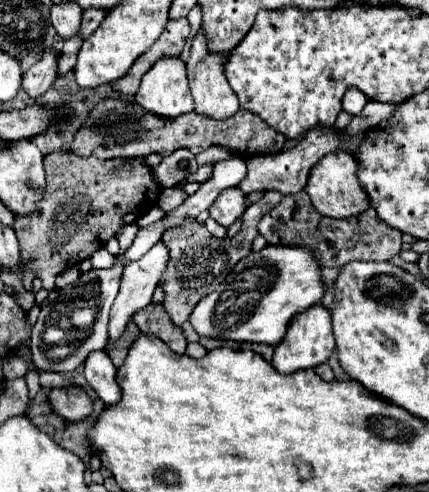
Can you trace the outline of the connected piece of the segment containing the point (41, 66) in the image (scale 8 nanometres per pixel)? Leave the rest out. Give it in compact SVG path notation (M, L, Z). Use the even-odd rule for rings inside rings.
M52 50L44 52L44 58L36 62L22 78L22 88L30 98L42 96L56 82L56 64L58 56Z

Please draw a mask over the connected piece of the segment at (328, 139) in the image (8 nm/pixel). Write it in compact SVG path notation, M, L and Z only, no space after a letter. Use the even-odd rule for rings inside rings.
M314 128L296 144L296 148L282 150L282 152L268 154L268 156L248 156L246 164L250 166L250 170L248 170L248 176L238 184L238 188L244 194L250 194L254 190L260 190L260 192L276 190L282 194L296 194L306 186L312 166L322 156L340 150L342 142L338 142L338 138L340 138L340 130L336 130L336 128Z

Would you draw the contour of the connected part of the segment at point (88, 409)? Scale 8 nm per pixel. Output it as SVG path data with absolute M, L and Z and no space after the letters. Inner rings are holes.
M80 386L54 388L50 390L48 400L52 410L66 422L80 422L92 414L92 400Z

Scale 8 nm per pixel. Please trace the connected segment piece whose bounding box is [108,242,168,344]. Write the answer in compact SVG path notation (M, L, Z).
M162 242L154 244L140 260L134 260L134 262L124 262L124 271L122 276L122 282L120 282L120 292L112 304L112 310L110 310L110 324L108 324L108 344L114 344L116 340L120 340L126 324L132 320L132 316L146 308L152 300L152 292L162 276L162 272L166 270L166 264L168 264L168 250Z

